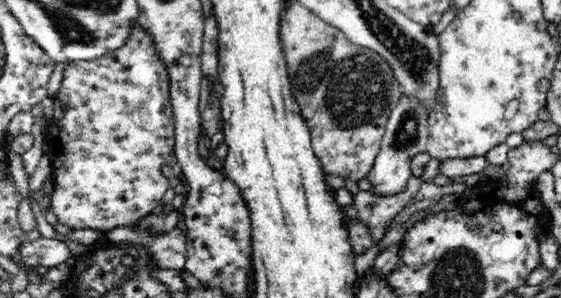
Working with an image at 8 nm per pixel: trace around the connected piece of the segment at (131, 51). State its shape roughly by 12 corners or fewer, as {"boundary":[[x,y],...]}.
{"boundary":[[139,24],[67,62],[44,153],[59,225],[143,228],[177,176]]}

